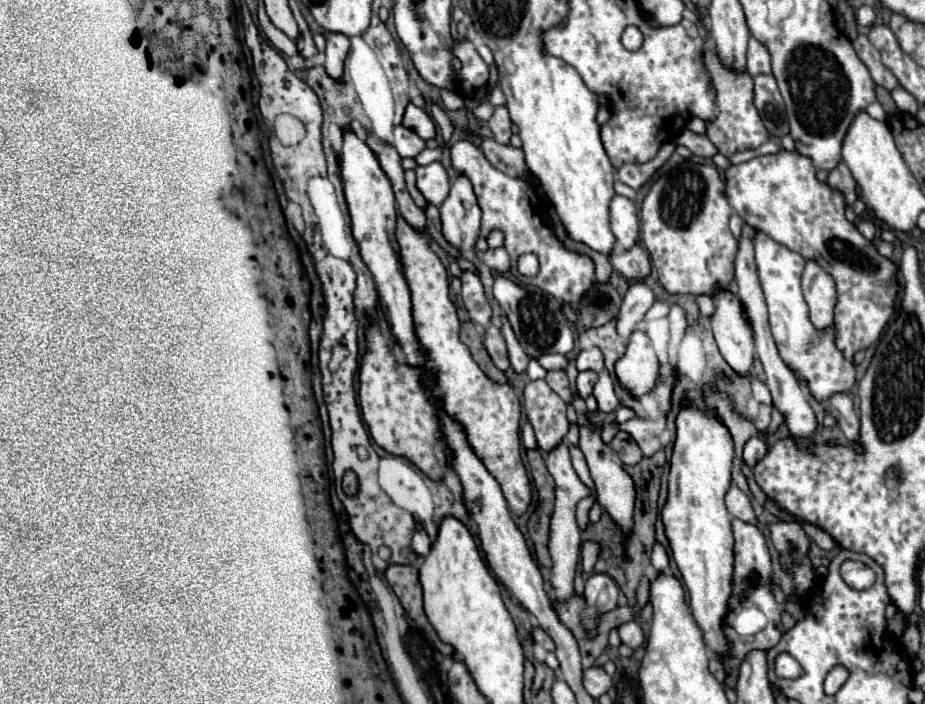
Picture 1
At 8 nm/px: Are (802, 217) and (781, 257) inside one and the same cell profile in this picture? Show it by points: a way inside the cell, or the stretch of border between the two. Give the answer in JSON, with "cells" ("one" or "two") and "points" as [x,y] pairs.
{"cells":"two","points":[[756,231],[764,232],[775,242],[803,256],[806,261]]}

